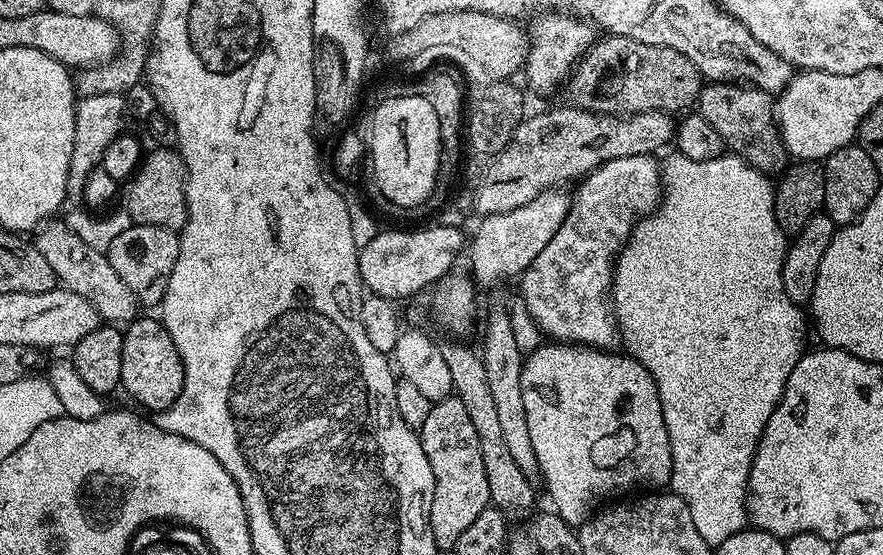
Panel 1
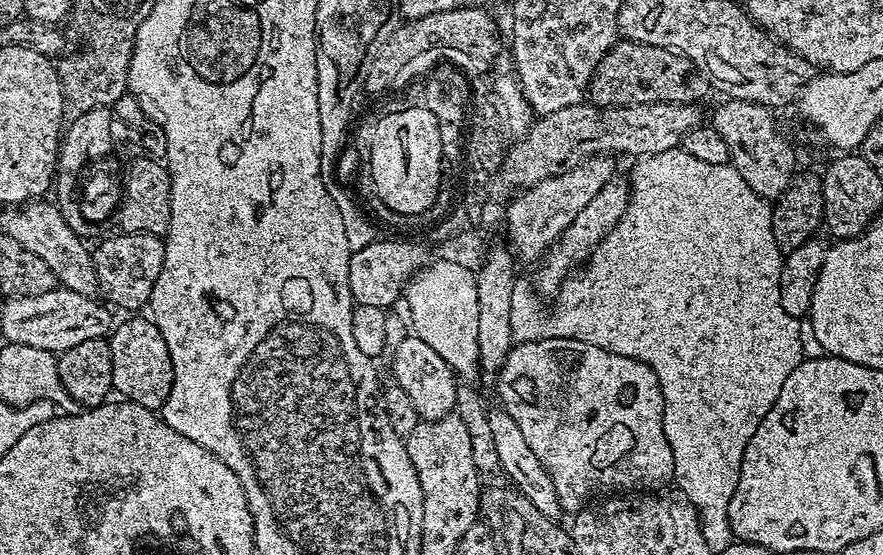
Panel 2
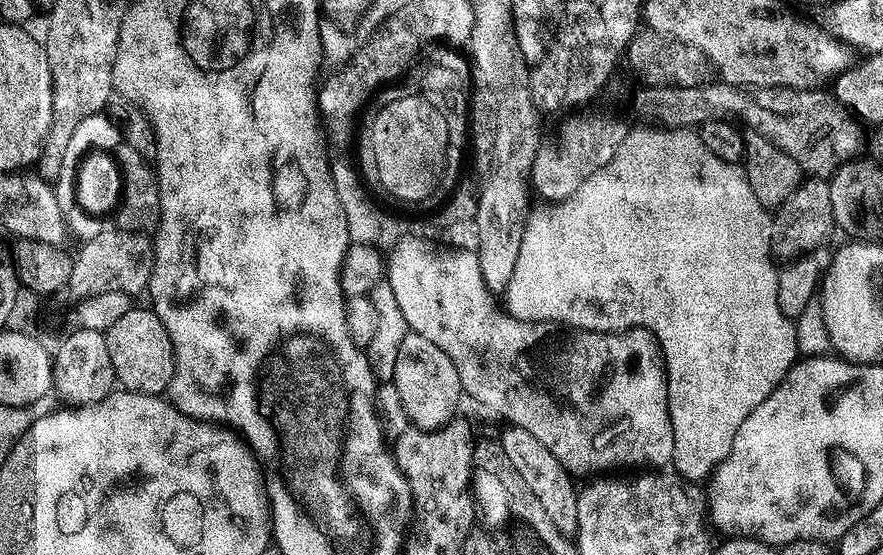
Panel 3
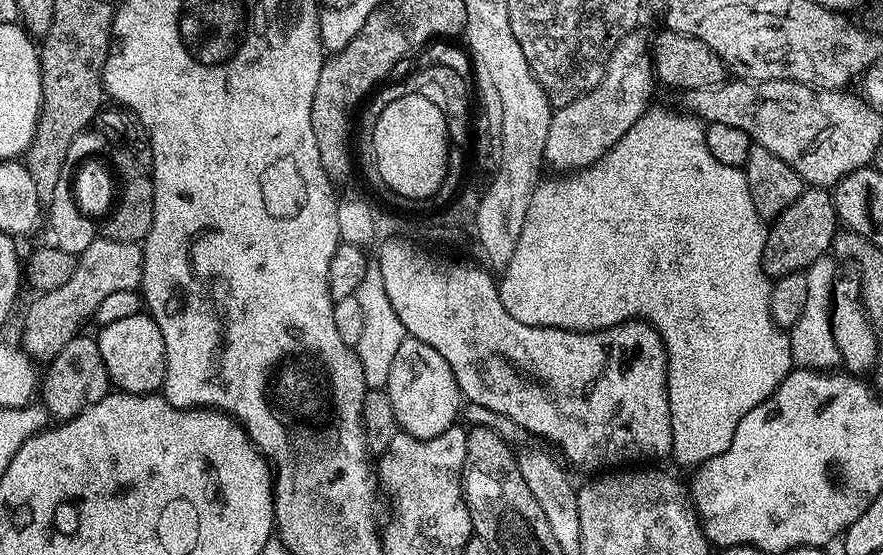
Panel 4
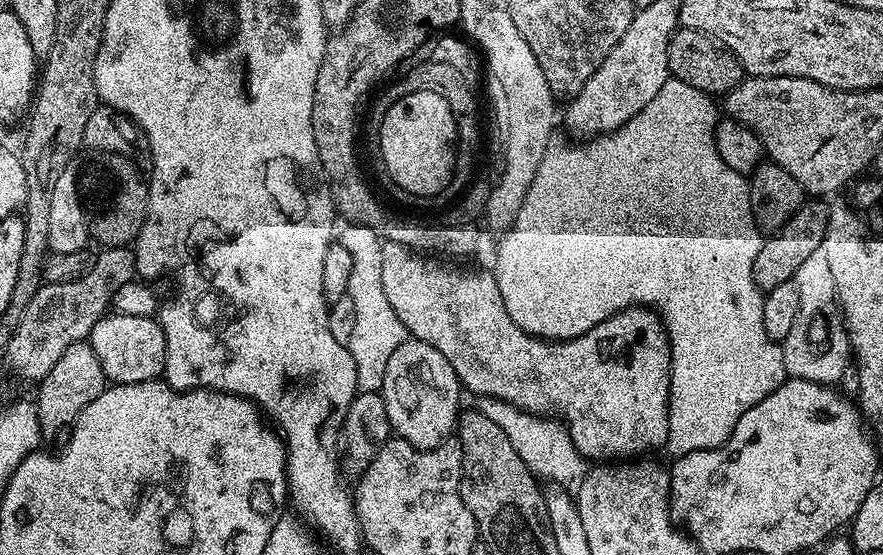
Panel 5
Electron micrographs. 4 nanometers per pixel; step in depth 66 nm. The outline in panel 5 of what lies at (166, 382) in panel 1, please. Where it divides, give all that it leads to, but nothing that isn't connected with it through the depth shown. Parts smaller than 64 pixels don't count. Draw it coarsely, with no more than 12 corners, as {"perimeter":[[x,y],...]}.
{"perimeter":[[113,311],[90,343],[105,381],[164,375],[159,319]]}

